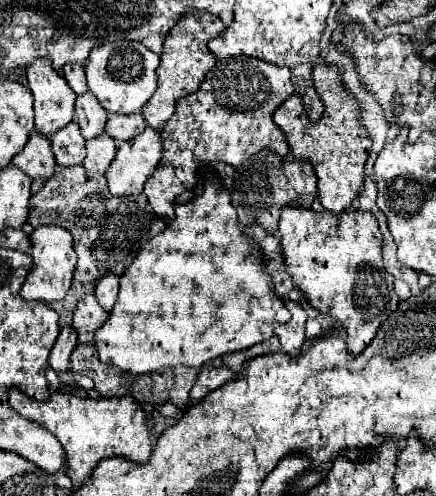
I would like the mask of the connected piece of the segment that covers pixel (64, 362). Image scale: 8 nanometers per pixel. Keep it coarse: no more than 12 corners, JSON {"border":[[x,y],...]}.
{"border":[[64,326],[50,352],[50,366],[56,372],[68,368],[76,348],[74,326]]}

